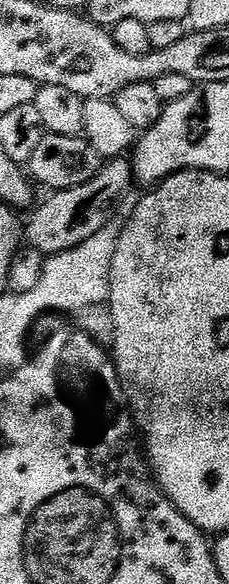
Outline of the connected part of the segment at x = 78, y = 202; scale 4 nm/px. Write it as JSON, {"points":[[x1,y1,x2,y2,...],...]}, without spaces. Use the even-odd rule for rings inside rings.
{"points":[[113,158,98,170,83,186,71,186,62,192,53,192,23,224,23,240,30,248,37,249,42,256,48,258,63,250,71,250,79,246,79,242,87,242,91,234,110,223,109,215,117,204,117,199,128,190,133,180,130,161,125,158]]}

